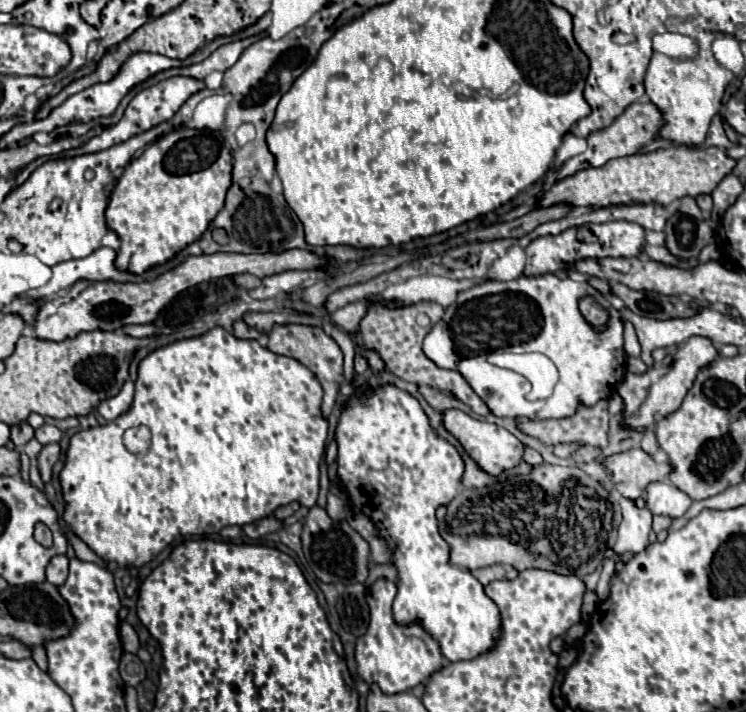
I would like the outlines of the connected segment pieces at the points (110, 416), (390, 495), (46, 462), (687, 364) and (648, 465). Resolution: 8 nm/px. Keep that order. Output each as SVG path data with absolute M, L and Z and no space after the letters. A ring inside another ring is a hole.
M126 380L124 386L120 388L120 392L112 398L106 398L98 404L98 412L102 414L102 418L106 420L116 420L122 412L126 412L126 408L130 408L130 400L134 396L134 382Z
M392 384L378 390L370 388L362 398L352 398L352 402L344 406L336 428L336 442L338 480L342 480L346 488L350 506L352 510L364 512L374 522L380 536L388 542L392 562L398 568L400 582L394 600L394 618L400 624L420 618L422 626L438 640L442 654L452 662L488 652L500 636L498 608L484 594L484 586L468 570L450 566L450 548L438 534L438 522L434 516L440 504L446 504L446 500L452 500L458 494L464 474L464 462L458 450L436 436L418 400Z
M46 444L46 446L42 446L36 462L38 462L38 470L40 470L40 476L42 476L44 482L50 482L52 466L58 460L58 454L60 454L60 446L58 444Z
M692 336L690 340L686 340L678 346L670 366L648 368L648 372L642 374L642 376L628 372L618 386L618 394L624 400L624 420L626 420L626 424L636 428L636 430L646 430L654 422L658 422L664 416L668 416L670 412L678 410L686 392L692 388L692 384L696 380L696 374L702 368L710 366L716 358L718 358L718 350L716 350L716 346L710 338Z
M632 448L606 458L604 468L612 474L614 488L630 500L644 496L650 482L666 480L672 474L672 466L668 462L656 464L642 448Z

